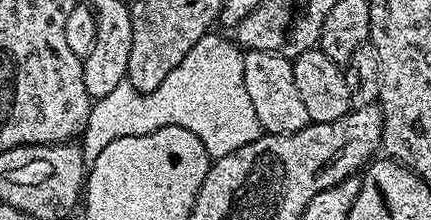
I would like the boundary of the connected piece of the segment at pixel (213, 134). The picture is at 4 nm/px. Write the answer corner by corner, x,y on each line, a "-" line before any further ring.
210,31
190,47
190,55
154,91
139,93
126,79
110,95
95,98
88,126
82,134
85,162
98,159
114,139
146,135
162,127
186,127
186,131
194,131
212,159
230,155
262,136
254,103
250,103
250,94
246,92
244,53
235,40
227,41
216,31

